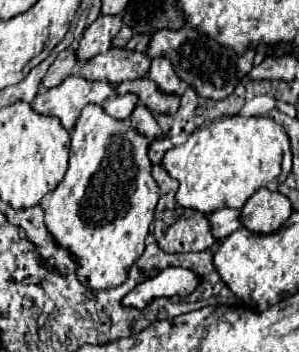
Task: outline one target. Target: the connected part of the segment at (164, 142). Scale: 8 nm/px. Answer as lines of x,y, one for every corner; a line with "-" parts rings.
156,137
156,139
152,139
150,147
148,147
150,161
152,163
160,163
162,157
164,157
164,153
166,153
166,149
172,149
172,147
174,145
172,145
172,141
168,137

